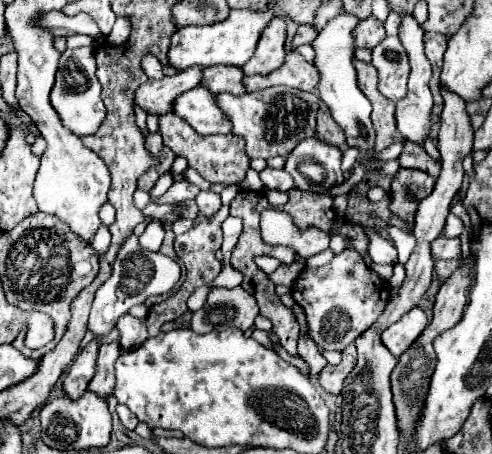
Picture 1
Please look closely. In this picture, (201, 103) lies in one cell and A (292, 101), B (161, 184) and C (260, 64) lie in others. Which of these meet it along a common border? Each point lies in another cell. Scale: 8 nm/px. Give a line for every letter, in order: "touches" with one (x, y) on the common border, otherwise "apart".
A: touches (222, 113)
B: apart
C: apart

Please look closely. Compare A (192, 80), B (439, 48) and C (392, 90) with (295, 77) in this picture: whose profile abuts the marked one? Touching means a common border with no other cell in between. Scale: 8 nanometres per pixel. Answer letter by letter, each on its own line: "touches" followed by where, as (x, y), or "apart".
A: apart
B: apart
C: apart

